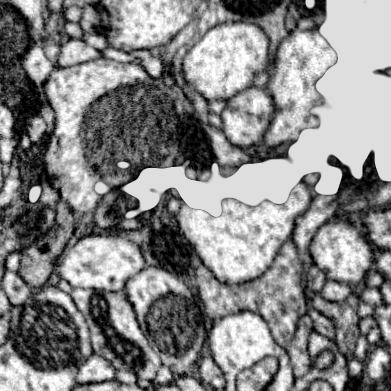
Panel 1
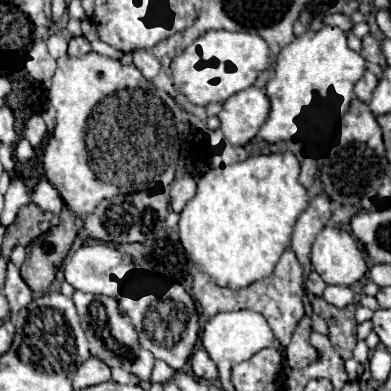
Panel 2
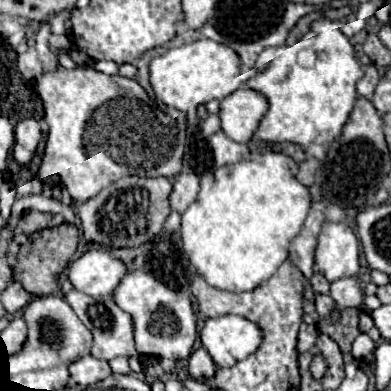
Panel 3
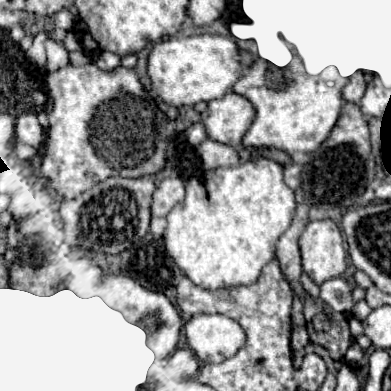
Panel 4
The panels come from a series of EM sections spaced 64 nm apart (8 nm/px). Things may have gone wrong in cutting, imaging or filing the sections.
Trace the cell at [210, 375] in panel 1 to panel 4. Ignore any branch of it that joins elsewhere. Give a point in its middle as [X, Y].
[181, 365]

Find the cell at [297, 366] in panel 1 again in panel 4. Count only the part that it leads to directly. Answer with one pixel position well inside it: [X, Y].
[300, 340]

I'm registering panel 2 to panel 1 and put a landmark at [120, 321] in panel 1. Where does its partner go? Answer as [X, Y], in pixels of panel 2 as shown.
[119, 323]

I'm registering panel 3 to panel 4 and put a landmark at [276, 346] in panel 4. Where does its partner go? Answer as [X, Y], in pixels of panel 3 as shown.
[284, 346]

